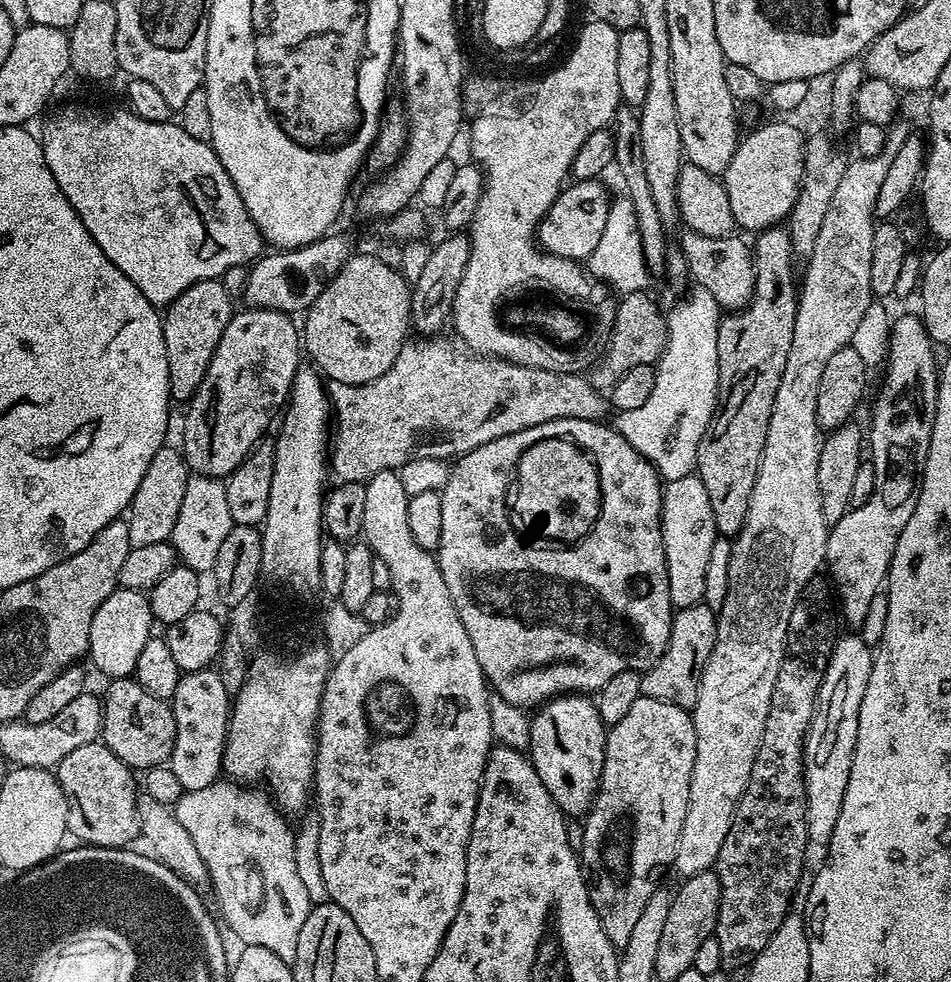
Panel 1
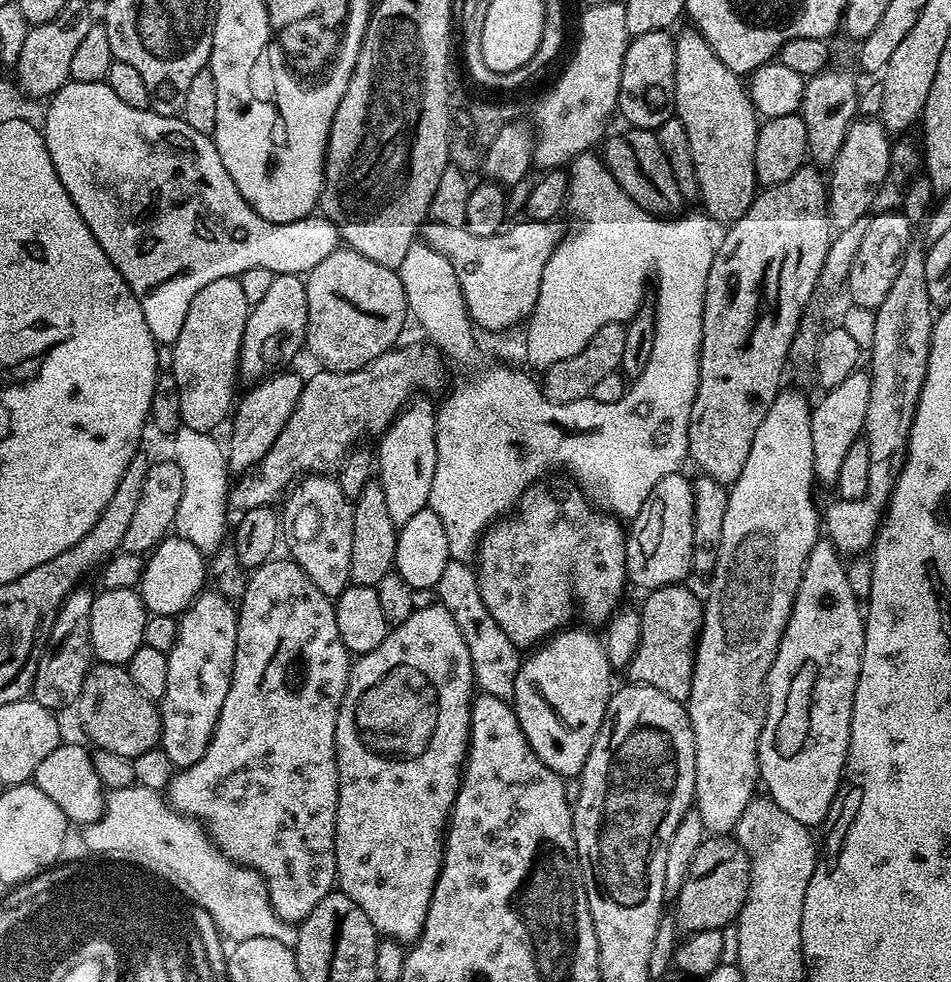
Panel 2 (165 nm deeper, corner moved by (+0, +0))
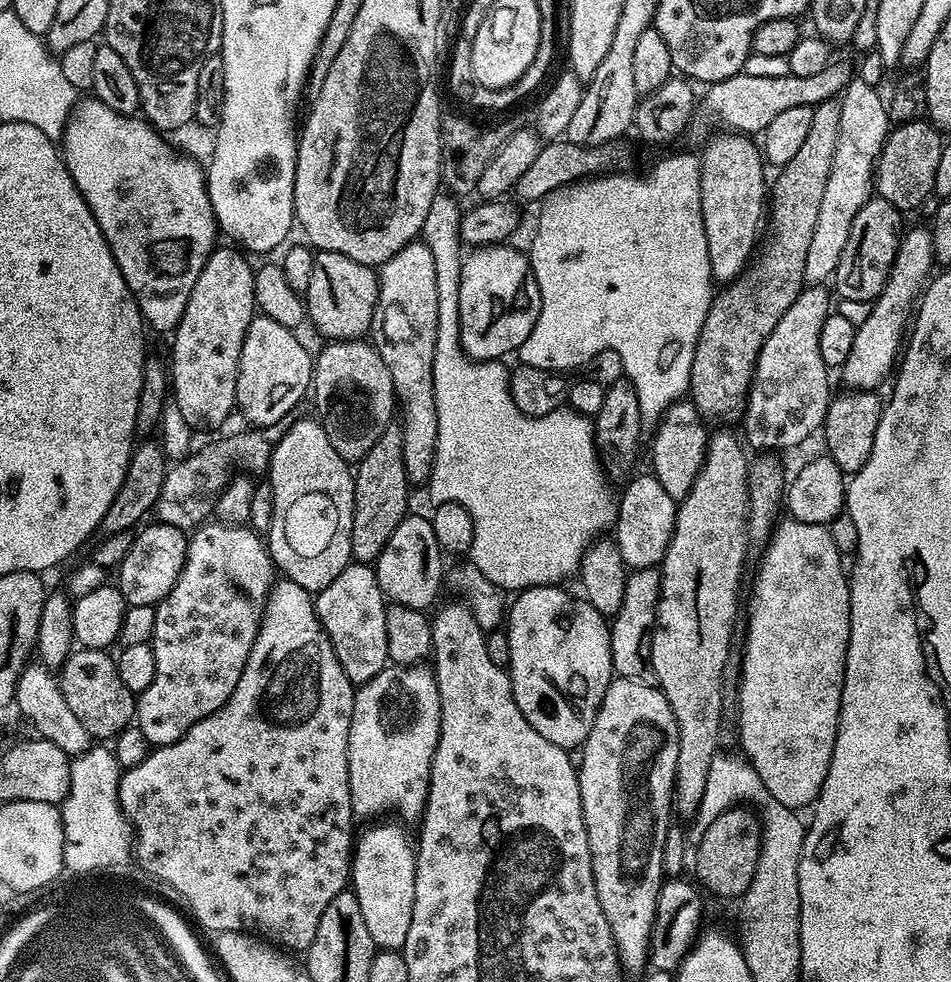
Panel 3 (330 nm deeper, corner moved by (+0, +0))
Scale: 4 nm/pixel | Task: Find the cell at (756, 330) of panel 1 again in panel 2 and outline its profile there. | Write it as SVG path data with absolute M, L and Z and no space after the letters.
M808 167L794 170L786 182L761 187L752 199L750 210L727 225L725 232L728 233L719 238L710 263L702 310L700 381L694 406L690 406L688 455L703 475L725 486L735 484L738 474L742 474L750 446L754 446L754 434L758 434L766 410L770 410L774 398L782 391L780 371L784 363L789 363L792 339L800 319L809 311L812 295L817 295L818 274L822 274L822 262L826 262L832 244L834 228L828 211L829 189L825 177L820 177L821 169Z

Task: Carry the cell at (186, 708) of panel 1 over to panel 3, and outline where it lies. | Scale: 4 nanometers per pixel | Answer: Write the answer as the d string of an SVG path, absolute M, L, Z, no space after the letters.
M205 522L188 536L186 562L178 574L178 582L174 586L174 590L170 590L170 594L166 594L166 598L162 598L162 602L155 605L154 634L150 641L154 650L154 682L150 682L150 686L146 686L146 690L142 690L136 696L136 719L134 724L135 727L142 730L142 734L146 734L149 745L159 746L178 742L178 738L182 738L182 734L186 734L186 730L190 730L190 726L202 722L202 718L214 714L214 710L218 710L227 702L234 690L234 686L238 686L238 678L242 678L242 670L250 658L250 650L260 633L264 607L268 604L268 592L272 589L277 576L278 572L272 563L272 555L268 552L267 543L257 533L253 532L251 527L221 522Z

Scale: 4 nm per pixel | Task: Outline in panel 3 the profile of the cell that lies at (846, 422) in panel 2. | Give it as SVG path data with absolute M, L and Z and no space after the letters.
M927 227L912 228L903 233L900 237L898 254L894 258L894 266L890 270L890 278L886 278L886 286L878 299L873 300L872 309L866 318L866 322L856 325L854 334L854 346L846 358L846 362L838 369L838 376L845 380L847 387L852 390L876 390L884 379L887 381L893 375L898 364L898 357L902 352L902 345L906 340L906 329L914 316L914 309L934 272L934 242L932 233Z

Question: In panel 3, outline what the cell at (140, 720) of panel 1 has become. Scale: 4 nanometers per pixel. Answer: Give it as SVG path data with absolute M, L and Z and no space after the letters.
M77 647L58 669L58 683L66 706L78 717L78 722L86 726L89 737L100 742L111 741L123 729L136 719L136 696L118 678L118 666L115 659L103 648Z

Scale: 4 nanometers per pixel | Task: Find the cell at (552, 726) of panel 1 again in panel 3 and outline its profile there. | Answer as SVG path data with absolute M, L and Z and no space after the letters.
M547 584L526 588L511 601L506 612L508 626L508 664L514 702L522 710L522 718L542 734L542 738L569 750L579 749L594 726L594 718L602 706L602 698L614 679L610 654L610 624L590 602L579 595L571 596L567 587Z

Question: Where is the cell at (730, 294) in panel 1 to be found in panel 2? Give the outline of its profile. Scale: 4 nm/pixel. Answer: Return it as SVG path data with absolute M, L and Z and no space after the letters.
M631 126L625 127L623 130L625 132L620 132L617 136L612 137L609 135L603 141L604 165L610 170L610 174L618 182L618 186L622 186L622 190L626 190L626 194L639 208L646 210L652 216L661 218L680 216L686 201L684 195L678 190L678 182L674 182L670 162L666 162L666 154L662 154L662 146L658 146L655 131L651 128L633 128Z

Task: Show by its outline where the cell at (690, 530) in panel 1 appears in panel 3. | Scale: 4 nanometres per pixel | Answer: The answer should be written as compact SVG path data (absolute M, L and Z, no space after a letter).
M651 474L634 477L625 486L624 493L619 493L614 539L629 569L654 568L663 561L670 546L677 507L677 501L672 500L670 494L666 494L662 482L658 482Z

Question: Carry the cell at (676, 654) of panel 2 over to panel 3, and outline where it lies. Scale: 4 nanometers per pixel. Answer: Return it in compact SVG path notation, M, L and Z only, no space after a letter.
M638 568L629 571L622 606L610 620L610 654L613 673L621 680L652 676L650 633L656 627L656 607L660 601L660 569Z

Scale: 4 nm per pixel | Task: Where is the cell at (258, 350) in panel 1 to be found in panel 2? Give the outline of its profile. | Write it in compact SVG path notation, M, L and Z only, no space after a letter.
M277 274L274 282L262 298L262 302L251 305L246 318L246 330L242 334L242 346L240 347L240 359L238 361L238 376L241 381L255 382L263 380L265 376L289 367L288 364L300 348L305 347L308 335L308 311L306 310L306 283L299 275Z

